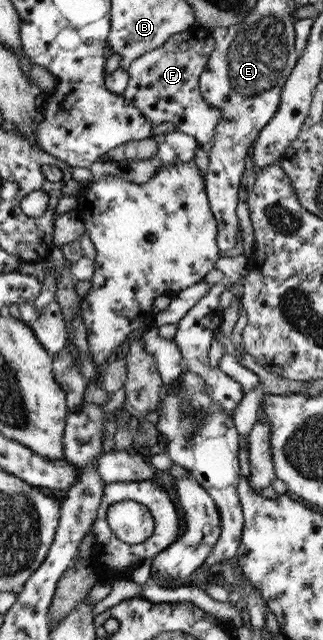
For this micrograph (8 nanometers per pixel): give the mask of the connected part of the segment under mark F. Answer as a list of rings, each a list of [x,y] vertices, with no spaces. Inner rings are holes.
[[[193,26],[176,34],[158,48],[141,54],[132,61],[128,86],[123,94],[125,102],[135,106],[154,126],[162,122],[171,122],[173,128],[193,136],[206,147],[216,134],[216,127],[223,114],[220,109],[209,105],[201,96],[199,77],[206,66],[209,55],[213,53],[215,40],[210,30]]]

